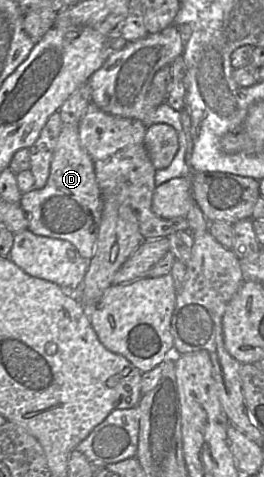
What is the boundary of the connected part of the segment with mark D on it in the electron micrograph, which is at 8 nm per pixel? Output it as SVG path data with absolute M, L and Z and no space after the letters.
M62 123L46 185L23 193L19 205L27 216L29 231L70 242L85 259L93 256L102 216L102 195L93 161L80 144L78 125Z

